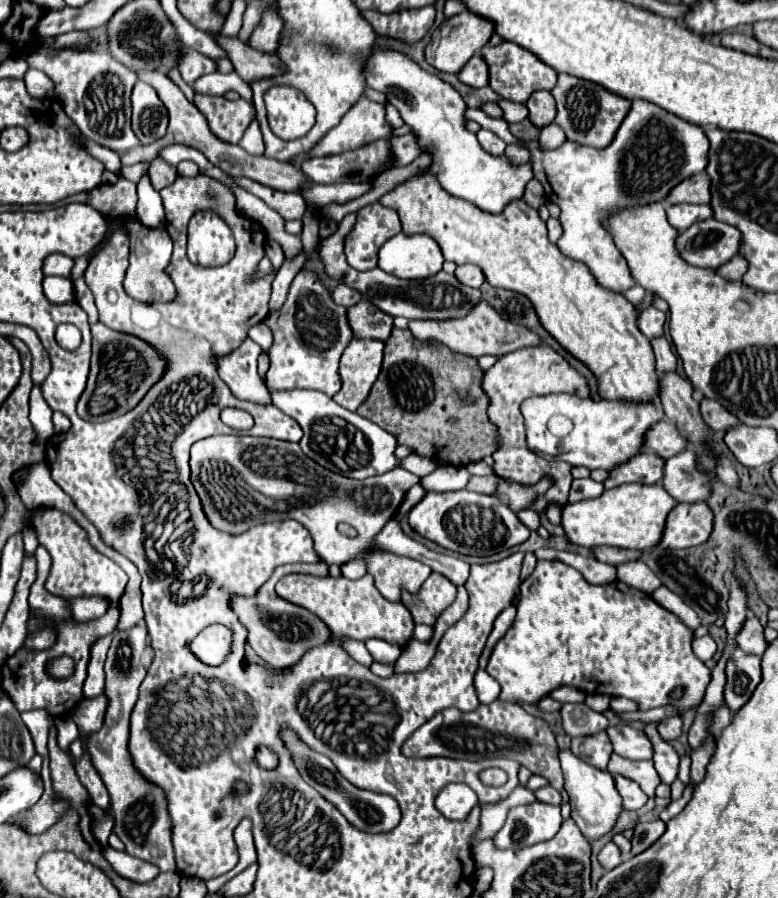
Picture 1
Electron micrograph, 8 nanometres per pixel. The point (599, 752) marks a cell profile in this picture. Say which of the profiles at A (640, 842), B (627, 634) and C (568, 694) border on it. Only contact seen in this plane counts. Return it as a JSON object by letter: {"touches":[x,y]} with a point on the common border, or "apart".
{"A":"apart","B":"apart","C":"apart"}

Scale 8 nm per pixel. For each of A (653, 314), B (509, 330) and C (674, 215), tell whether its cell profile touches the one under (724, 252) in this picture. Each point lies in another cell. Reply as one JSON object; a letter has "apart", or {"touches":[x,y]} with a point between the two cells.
{"A":"apart","B":"apart","C":{"touches":[695,223]}}

